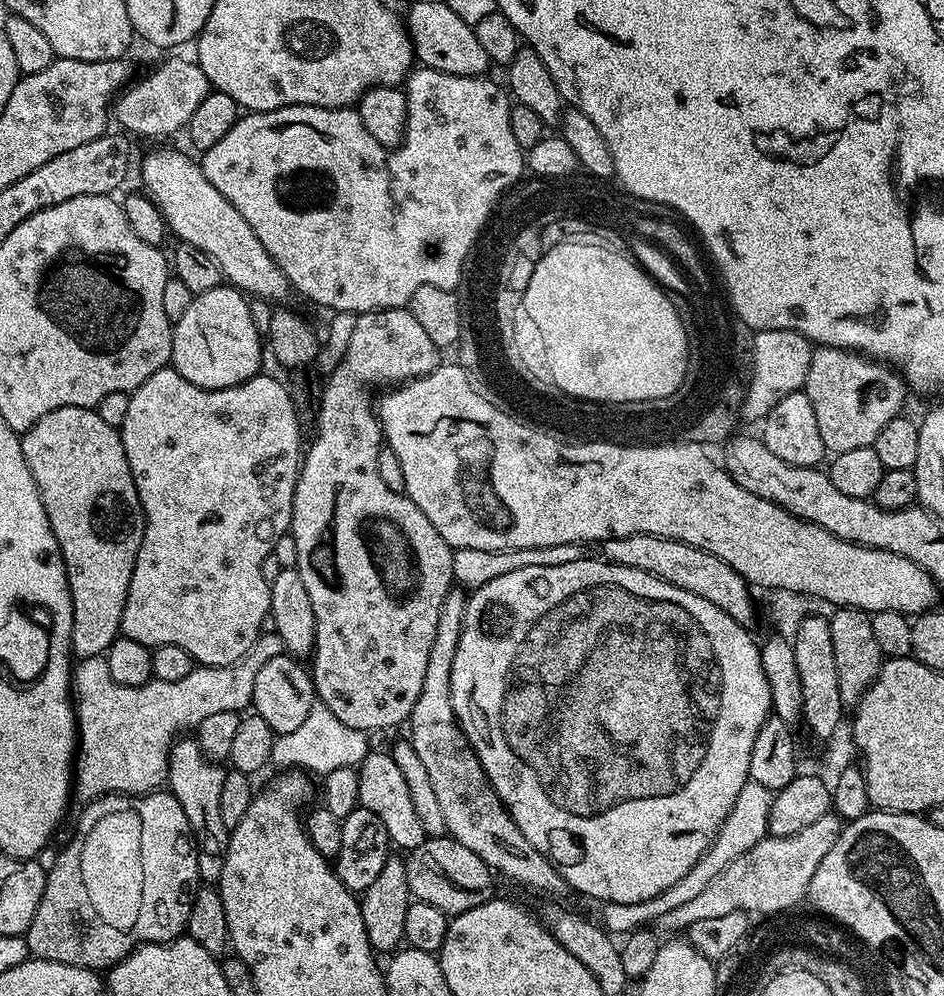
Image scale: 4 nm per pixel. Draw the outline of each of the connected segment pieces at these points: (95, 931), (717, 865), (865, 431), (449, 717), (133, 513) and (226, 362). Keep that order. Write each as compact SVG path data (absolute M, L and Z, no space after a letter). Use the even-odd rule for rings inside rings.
M157 790L142 796L126 796L123 794L105 794L89 803L88 808L80 816L76 824L76 833L72 841L60 852L60 857L47 869L45 878L45 890L42 894L41 904L34 914L33 921L26 933L29 953L35 959L49 960L59 964L69 964L79 968L91 968L93 970L108 970L118 961L127 958L135 948L142 944L162 944L176 939L188 927L192 900L197 894L198 885L201 883L198 870L198 849L191 837L192 828L186 822L186 814L178 802L178 798L172 796L171 791Z
M753 780L744 784L726 822L722 822L714 842L706 849L703 858L694 862L690 874L686 874L686 878L674 882L674 886L670 886L670 890L662 890L662 894L658 894L654 898L646 898L646 902L604 904L601 907L600 917L598 917L604 931L613 938L623 938L628 933L635 932L637 928L656 921L662 914L668 914L675 907L692 901L697 894L702 894L702 890L706 890L706 885L709 882L714 882L714 878L718 878L718 874L722 874L722 870L726 870L726 866L730 866L730 862L734 862L734 858L746 854L746 850L750 850L768 835L768 818L773 795L773 792L766 790L766 786L758 786L758 782Z
M816 346L812 350L810 370L806 374L802 391L810 398L810 406L814 406L814 418L818 418L818 431L822 434L825 449L835 454L872 447L874 438L878 438L878 430L882 430L890 418L901 415L903 408L900 407L904 404L906 385L897 369L881 361L846 348Z
M453 590L448 593L448 597L444 599L440 607L438 630L430 646L430 659L426 662L426 678L422 678L422 694L418 694L418 702L414 702L414 710L410 717L412 745L414 750L418 750L418 758L422 758L430 782L434 785L434 795L437 796L438 806L442 806L442 815L446 818L447 835L462 842L462 846L467 846L469 850L474 850L474 854L478 854L478 858L482 858L482 862L486 862L488 867L499 875L501 872L508 879L517 880L518 883L525 884L536 892L545 892L548 896L569 895L570 889L562 878L562 874L542 853L534 850L534 846L526 842L526 834L518 830L514 818L498 798L478 754L473 750L471 742L466 738L466 734L460 729L460 723L456 720L450 694L450 670L454 666L454 654L458 650L458 638L462 634L462 622L467 605L465 593Z
M59 408L46 418L34 422L28 432L20 436L22 454L30 466L30 474L34 474L34 482L38 486L38 494L42 498L42 506L46 510L46 518L50 522L50 530L54 530L54 538L58 538L58 546L62 550L62 558L66 566L66 574L70 582L70 594L72 595L72 655L85 660L91 656L103 656L108 647L121 635L120 623L122 622L122 610L126 606L126 598L130 590L130 578L134 574L134 562L138 558L138 550L144 541L144 507L140 505L138 490L134 486L134 478L130 474L130 466L126 458L124 444L120 440L120 433L115 428L106 426L102 418L91 408Z
M231 286L195 293L182 318L174 321L171 367L199 388L233 388L261 371L262 333L250 318L245 293Z

